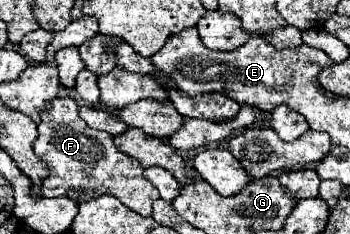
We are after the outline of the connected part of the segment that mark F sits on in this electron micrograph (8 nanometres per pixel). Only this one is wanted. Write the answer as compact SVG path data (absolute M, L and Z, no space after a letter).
M57 97L51 103L45 105L45 109L41 111L41 123L39 123L39 137L33 143L33 149L37 153L37 157L41 157L41 161L45 161L49 175L45 177L45 181L41 183L41 193L43 197L69 197L75 203L83 203L83 201L91 201L99 195L113 195L119 201L123 201L129 209L137 211L143 217L151 215L151 205L155 199L159 199L159 193L153 185L149 185L149 181L143 177L143 167L137 159L121 153L115 145L113 145L113 135L105 133L105 131L95 131L91 129L81 117L79 117L79 105L71 99L71 97Z

